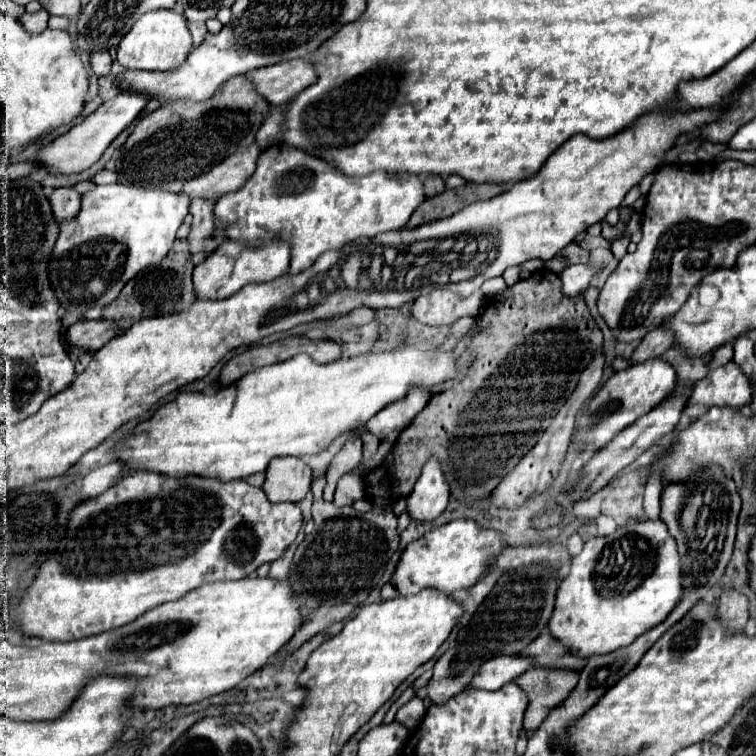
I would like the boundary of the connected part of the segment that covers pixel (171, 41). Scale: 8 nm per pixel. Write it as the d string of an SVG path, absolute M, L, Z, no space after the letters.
M157 9L145 13L121 39L117 47L117 61L125 69L167 71L179 67L189 55L189 51L191 51L191 33L187 29L187 19L175 9Z

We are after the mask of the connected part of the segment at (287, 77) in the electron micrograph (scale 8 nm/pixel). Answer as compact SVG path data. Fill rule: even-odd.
M293 59L293 63L275 63L273 67L261 67L257 71L249 71L247 75L253 85L257 87L257 91L273 105L285 105L287 101L291 101L295 95L299 95L303 89L311 87L313 83L317 83L317 71L313 69L313 63L309 59Z

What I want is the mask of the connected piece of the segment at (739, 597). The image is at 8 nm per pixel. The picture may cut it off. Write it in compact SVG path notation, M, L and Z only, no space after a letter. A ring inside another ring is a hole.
M727 589L719 597L719 619L731 631L741 631L749 619L749 599L737 589Z

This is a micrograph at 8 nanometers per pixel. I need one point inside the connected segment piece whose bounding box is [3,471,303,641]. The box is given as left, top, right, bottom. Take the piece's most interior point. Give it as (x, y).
(205, 530)

